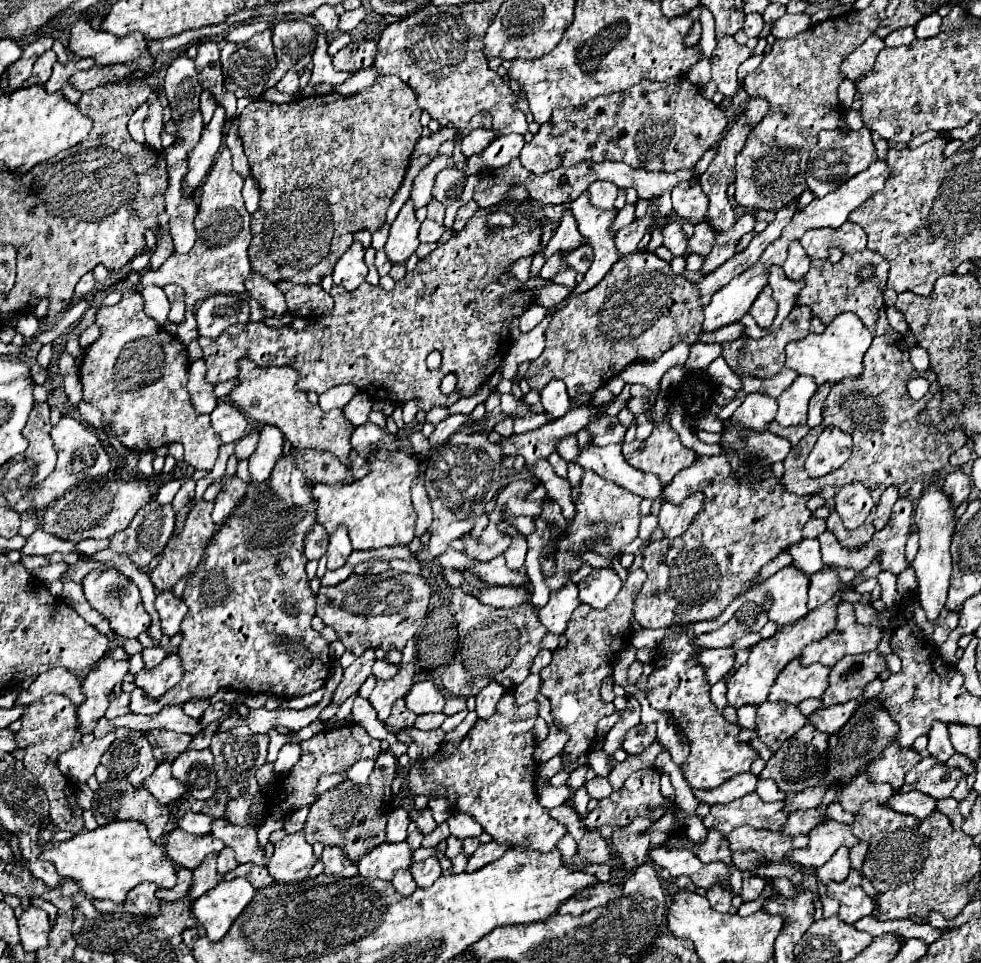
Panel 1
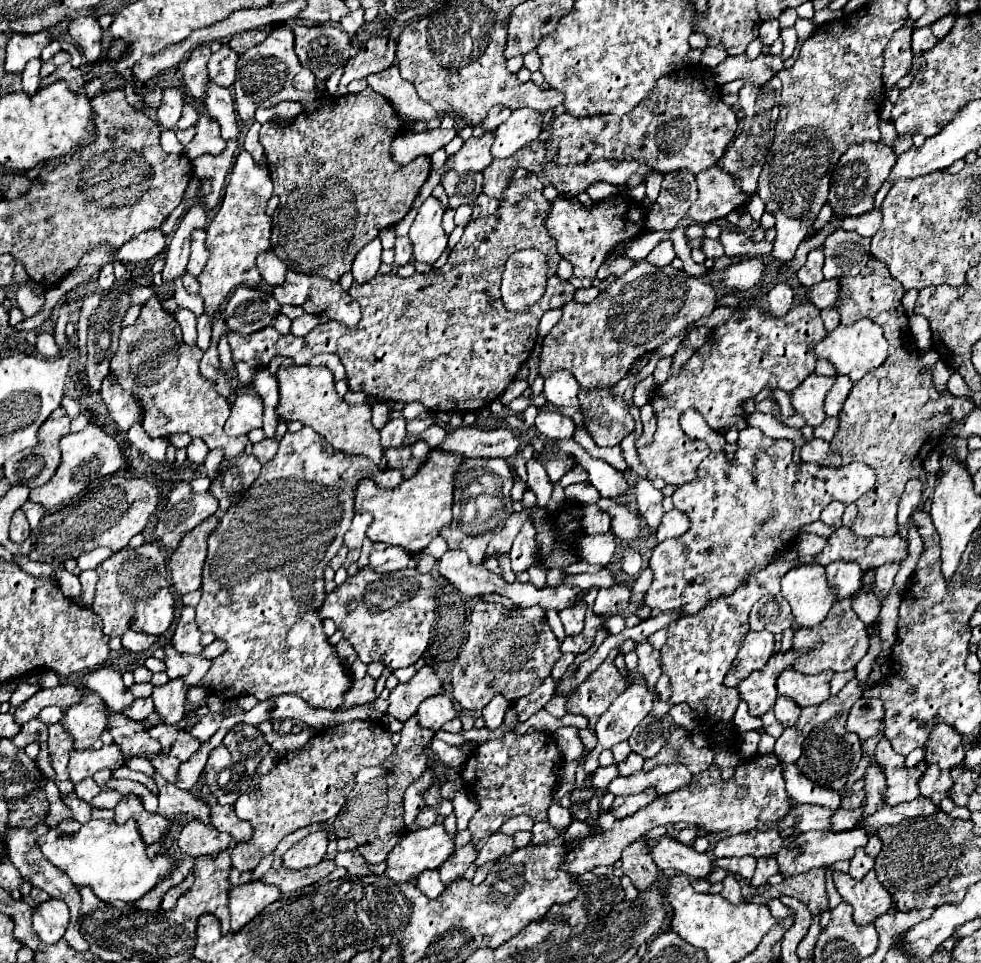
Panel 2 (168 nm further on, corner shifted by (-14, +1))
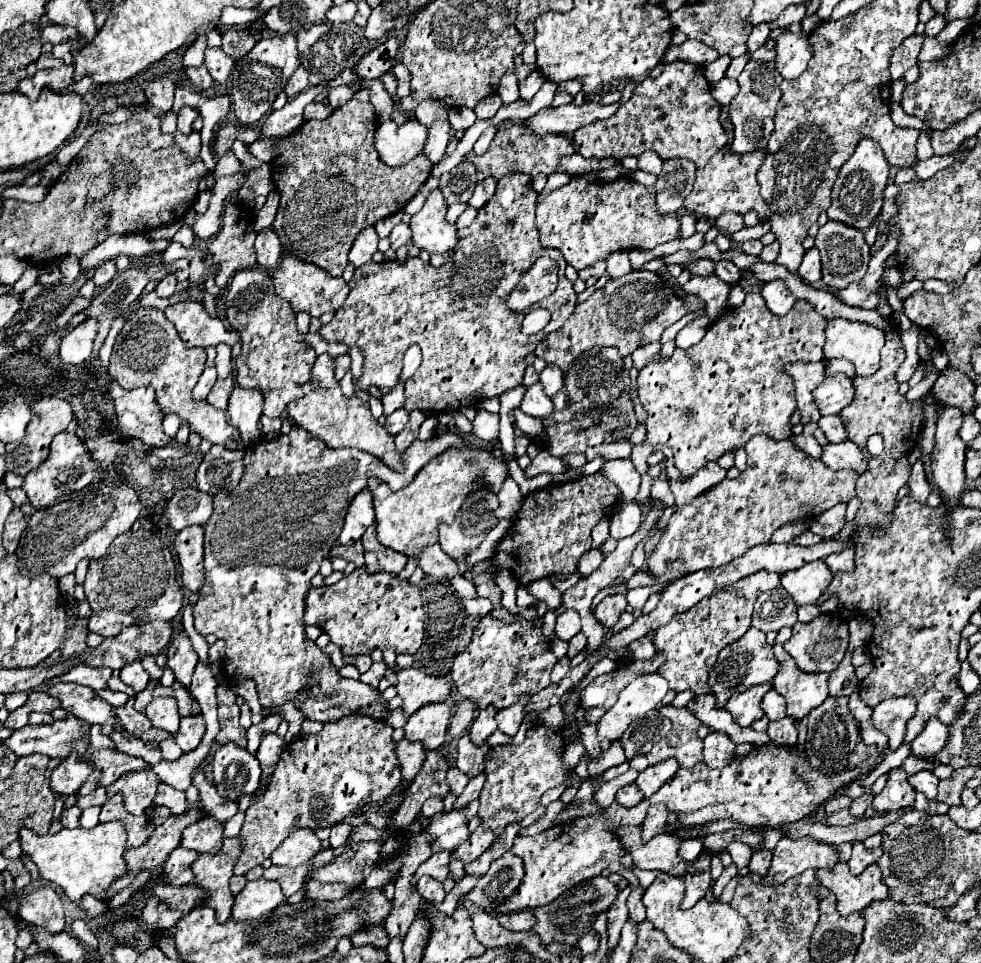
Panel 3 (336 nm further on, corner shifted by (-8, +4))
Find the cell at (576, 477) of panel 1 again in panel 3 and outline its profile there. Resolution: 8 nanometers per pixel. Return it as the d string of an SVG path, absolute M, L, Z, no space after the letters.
M627 502L627 504L617 506L617 512L613 512L611 518L613 518L611 520L611 538L623 540L637 532L643 512L635 502Z

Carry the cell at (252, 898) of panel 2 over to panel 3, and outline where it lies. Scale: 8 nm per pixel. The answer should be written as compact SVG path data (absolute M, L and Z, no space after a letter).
M267 878L247 882L243 892L235 896L233 920L265 918L265 914L273 912L281 902L285 902L285 896L279 882Z

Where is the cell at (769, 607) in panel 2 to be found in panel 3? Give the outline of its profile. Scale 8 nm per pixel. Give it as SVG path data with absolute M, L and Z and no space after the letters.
M779 586L771 592L765 592L755 602L753 626L771 632L781 630L783 626L793 626L797 622L797 604L789 598L789 594Z

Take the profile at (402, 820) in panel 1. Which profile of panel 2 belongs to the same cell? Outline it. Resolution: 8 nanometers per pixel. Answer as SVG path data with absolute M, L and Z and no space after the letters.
M425 807L425 809L417 815L417 819L415 819L415 827L417 827L417 829L427 829L427 827L431 827L435 821L437 821L437 813L435 813L433 809Z

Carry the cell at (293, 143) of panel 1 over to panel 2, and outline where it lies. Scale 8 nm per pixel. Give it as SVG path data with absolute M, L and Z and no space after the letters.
M369 87L357 95L321 95L315 99L313 109L303 109L303 113L289 123L271 119L261 125L259 141L265 149L275 195L279 195L279 207L271 217L271 249L287 269L339 281L343 273L351 271L355 255L375 239L381 229L393 227L407 215L429 175L431 161L429 157L415 157L415 161L407 165L395 163L389 147L399 133L403 133L401 117L381 93Z

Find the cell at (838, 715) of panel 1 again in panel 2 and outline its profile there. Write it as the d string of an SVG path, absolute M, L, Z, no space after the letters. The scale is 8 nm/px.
M861 697L849 711L847 731L857 733L861 741L875 735L879 731L883 719L883 703L879 699Z

